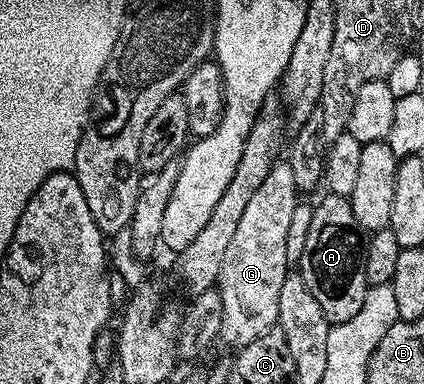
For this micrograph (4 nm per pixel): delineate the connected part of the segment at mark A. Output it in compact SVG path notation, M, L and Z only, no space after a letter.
M330 193L324 196L319 204L314 204L308 236L298 252L297 270L305 285L309 285L309 293L317 297L327 322L334 325L349 321L349 317L354 317L365 302L368 289L365 253L369 235L361 229L361 225L357 225L357 217L353 217L353 205L348 196Z

